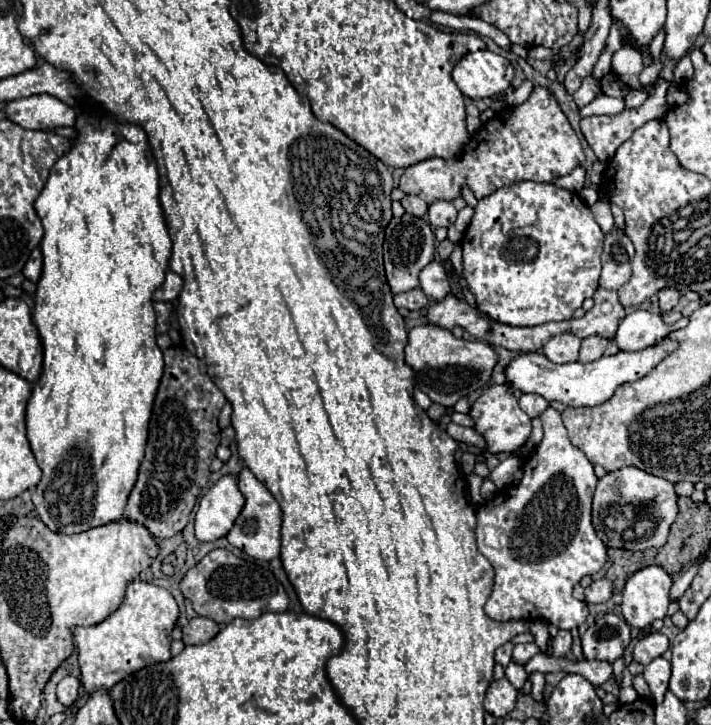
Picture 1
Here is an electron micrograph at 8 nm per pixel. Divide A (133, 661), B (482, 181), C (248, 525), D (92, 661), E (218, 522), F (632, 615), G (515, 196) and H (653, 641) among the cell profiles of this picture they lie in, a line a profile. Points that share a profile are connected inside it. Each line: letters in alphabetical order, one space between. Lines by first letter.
A D
B
C
E
F
G
H

